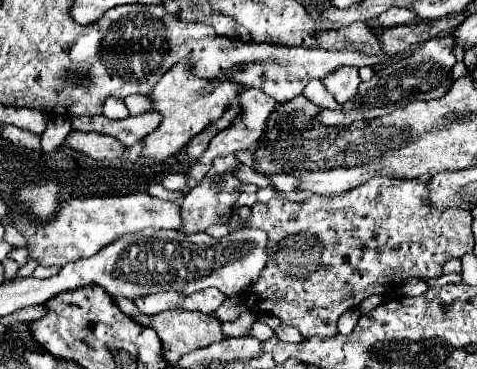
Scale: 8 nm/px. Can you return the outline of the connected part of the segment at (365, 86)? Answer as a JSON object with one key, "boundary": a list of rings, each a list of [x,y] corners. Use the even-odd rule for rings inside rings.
{"boundary":[[[450,35],[432,37],[426,43],[422,43],[412,55],[402,57],[392,63],[386,63],[386,65],[376,65],[374,77],[368,83],[360,83],[358,93],[354,95],[352,101],[342,105],[342,111],[322,109],[320,117],[314,117],[314,123],[340,125],[340,123],[354,123],[358,119],[376,119],[376,117],[388,115],[396,107],[412,103],[416,99],[434,99],[434,97],[444,95],[452,83],[450,69],[456,63],[452,45],[454,43],[452,43]]]}

